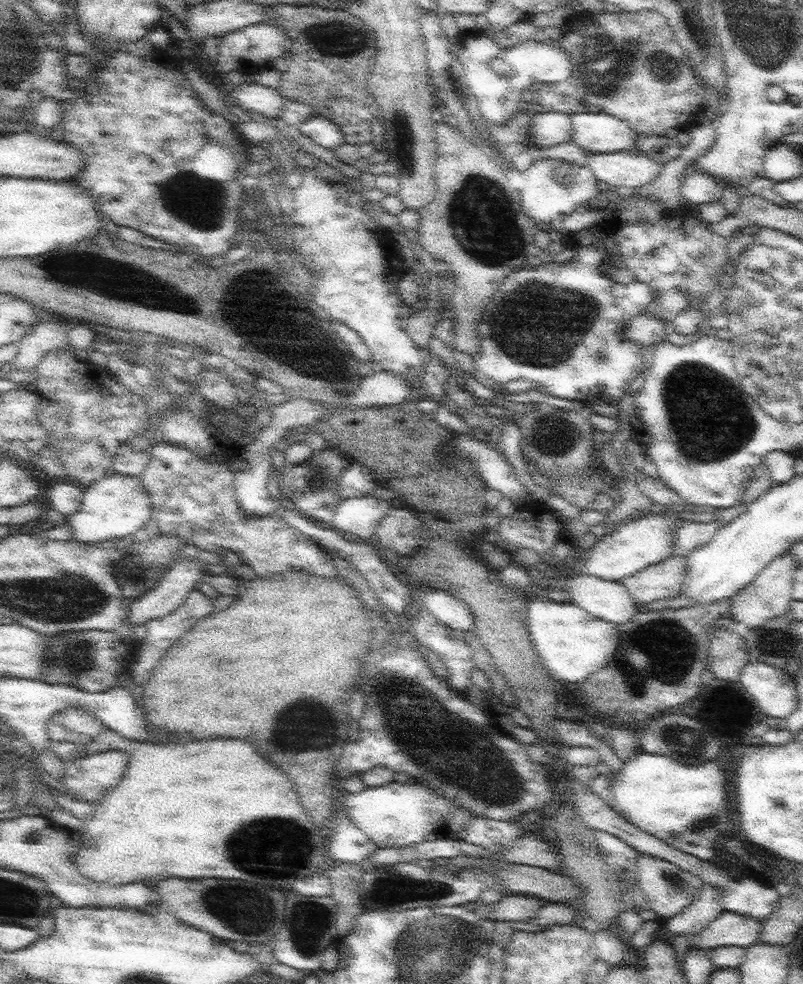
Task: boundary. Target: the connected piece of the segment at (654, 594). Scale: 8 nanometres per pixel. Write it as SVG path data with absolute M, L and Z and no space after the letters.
M672 554L661 563L625 578L623 583L639 604L645 606L656 600L674 598L681 594L686 573L685 557Z

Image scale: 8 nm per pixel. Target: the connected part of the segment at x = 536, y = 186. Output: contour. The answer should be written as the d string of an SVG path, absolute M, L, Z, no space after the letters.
M538 160L526 172L526 184L522 188L522 210L542 230L558 230L564 220L578 208L579 204L598 196L598 178L590 167L579 166L564 160Z

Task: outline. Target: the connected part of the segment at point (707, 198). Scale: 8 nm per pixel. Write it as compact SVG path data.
M694 170L690 175L685 175L682 197L686 200L686 205L691 203L694 207L718 202L722 199L722 185L714 177Z

